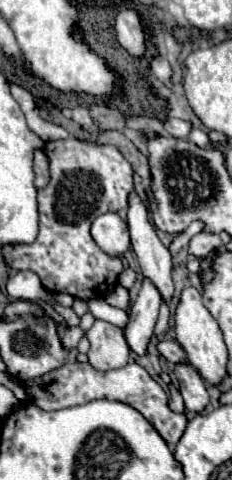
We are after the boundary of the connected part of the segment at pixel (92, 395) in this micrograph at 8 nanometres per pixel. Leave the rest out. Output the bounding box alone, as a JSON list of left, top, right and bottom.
[23,362,187,448]

